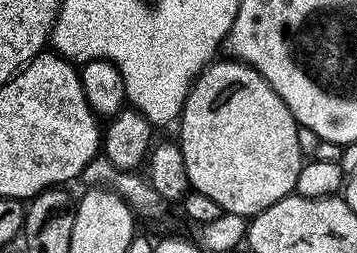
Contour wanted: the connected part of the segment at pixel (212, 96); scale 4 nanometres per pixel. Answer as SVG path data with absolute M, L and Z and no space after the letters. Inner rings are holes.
M226 58L223 64L218 63L211 63L198 75L182 107L180 147L184 154L184 166L188 170L193 191L212 198L223 213L253 218L258 212L263 212L294 192L296 178L304 163L302 144L298 141L300 125L288 106L284 106L276 90L268 86L255 68L249 68L233 58Z

